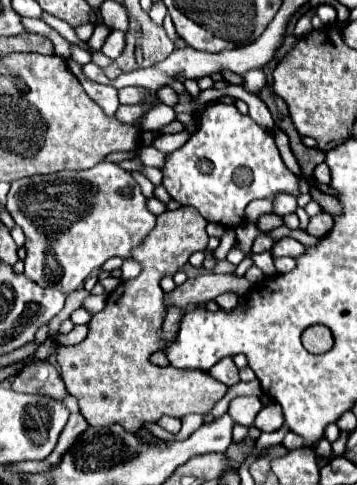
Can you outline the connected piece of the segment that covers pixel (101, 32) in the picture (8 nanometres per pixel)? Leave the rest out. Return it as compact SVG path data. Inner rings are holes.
M97 23L97 25L95 25L95 31L93 31L91 39L87 41L93 53L95 53L95 51L99 51L99 49L103 47L103 43L105 43L105 39L107 39L107 35L109 35L111 31L113 31L113 29L111 29L111 27L107 27L107 25L103 25L103 23Z

